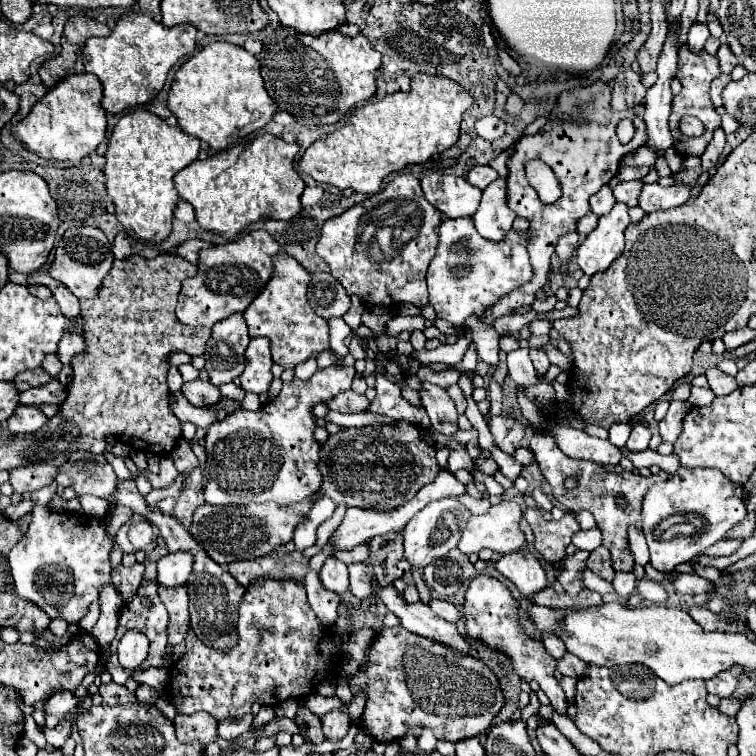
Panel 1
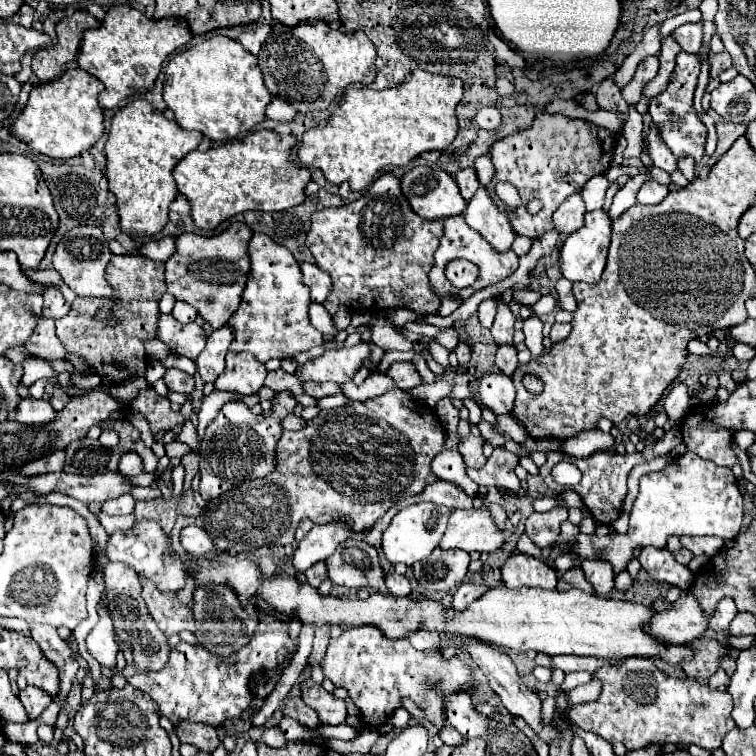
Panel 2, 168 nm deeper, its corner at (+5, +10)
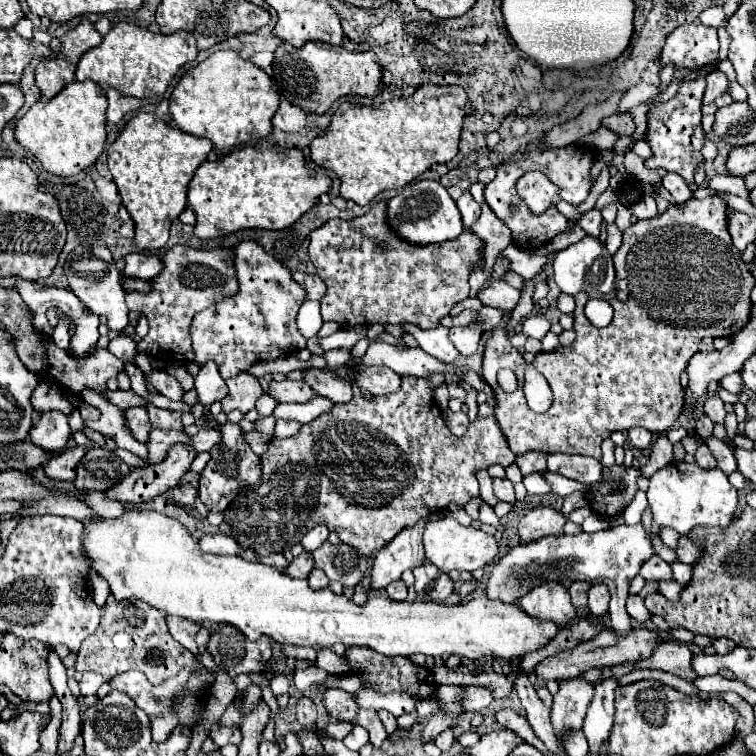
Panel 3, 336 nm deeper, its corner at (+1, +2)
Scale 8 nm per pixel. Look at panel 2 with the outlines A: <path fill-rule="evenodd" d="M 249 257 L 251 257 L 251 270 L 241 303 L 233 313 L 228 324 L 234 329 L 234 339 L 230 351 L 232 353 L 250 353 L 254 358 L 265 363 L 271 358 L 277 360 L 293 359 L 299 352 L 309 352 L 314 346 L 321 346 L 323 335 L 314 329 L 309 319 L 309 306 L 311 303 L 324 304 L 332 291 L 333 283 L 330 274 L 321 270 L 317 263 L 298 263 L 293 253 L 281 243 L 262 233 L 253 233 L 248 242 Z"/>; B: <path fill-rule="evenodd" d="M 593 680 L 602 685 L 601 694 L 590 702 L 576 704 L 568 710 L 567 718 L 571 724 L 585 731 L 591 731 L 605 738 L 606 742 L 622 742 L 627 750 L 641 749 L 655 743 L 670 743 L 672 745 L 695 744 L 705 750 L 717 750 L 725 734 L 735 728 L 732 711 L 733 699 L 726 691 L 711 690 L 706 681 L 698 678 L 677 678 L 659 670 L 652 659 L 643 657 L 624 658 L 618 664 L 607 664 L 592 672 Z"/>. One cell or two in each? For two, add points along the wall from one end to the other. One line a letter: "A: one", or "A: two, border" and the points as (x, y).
A: two, border (300, 263), (301, 278), (308, 287), (312, 302)
B: one

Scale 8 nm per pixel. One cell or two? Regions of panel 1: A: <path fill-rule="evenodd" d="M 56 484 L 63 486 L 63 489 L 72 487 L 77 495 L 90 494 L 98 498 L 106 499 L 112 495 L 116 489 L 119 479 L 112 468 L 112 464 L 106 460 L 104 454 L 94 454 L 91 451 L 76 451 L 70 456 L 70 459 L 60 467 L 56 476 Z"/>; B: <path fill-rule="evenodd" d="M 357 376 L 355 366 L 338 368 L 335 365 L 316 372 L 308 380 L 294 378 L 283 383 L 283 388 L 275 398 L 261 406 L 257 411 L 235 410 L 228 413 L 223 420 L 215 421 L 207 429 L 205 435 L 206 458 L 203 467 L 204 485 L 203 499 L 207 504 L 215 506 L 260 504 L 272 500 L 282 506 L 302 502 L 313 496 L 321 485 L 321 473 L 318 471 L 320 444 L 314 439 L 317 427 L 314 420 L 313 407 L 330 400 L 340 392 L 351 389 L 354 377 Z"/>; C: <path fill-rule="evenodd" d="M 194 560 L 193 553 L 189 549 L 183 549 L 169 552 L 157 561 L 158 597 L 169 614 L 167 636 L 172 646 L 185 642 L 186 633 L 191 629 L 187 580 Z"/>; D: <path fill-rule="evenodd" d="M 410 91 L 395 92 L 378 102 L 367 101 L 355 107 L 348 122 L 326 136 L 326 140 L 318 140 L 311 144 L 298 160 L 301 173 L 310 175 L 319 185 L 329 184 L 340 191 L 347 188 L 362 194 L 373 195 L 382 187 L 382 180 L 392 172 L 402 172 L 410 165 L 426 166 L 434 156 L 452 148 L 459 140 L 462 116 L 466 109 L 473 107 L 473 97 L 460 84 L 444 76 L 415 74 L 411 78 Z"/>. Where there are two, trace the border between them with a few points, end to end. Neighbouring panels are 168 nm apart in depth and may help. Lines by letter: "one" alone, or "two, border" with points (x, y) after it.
A: one
B: one
C: two, border (157, 583), (164, 583), (170, 587), (186, 583)
D: one

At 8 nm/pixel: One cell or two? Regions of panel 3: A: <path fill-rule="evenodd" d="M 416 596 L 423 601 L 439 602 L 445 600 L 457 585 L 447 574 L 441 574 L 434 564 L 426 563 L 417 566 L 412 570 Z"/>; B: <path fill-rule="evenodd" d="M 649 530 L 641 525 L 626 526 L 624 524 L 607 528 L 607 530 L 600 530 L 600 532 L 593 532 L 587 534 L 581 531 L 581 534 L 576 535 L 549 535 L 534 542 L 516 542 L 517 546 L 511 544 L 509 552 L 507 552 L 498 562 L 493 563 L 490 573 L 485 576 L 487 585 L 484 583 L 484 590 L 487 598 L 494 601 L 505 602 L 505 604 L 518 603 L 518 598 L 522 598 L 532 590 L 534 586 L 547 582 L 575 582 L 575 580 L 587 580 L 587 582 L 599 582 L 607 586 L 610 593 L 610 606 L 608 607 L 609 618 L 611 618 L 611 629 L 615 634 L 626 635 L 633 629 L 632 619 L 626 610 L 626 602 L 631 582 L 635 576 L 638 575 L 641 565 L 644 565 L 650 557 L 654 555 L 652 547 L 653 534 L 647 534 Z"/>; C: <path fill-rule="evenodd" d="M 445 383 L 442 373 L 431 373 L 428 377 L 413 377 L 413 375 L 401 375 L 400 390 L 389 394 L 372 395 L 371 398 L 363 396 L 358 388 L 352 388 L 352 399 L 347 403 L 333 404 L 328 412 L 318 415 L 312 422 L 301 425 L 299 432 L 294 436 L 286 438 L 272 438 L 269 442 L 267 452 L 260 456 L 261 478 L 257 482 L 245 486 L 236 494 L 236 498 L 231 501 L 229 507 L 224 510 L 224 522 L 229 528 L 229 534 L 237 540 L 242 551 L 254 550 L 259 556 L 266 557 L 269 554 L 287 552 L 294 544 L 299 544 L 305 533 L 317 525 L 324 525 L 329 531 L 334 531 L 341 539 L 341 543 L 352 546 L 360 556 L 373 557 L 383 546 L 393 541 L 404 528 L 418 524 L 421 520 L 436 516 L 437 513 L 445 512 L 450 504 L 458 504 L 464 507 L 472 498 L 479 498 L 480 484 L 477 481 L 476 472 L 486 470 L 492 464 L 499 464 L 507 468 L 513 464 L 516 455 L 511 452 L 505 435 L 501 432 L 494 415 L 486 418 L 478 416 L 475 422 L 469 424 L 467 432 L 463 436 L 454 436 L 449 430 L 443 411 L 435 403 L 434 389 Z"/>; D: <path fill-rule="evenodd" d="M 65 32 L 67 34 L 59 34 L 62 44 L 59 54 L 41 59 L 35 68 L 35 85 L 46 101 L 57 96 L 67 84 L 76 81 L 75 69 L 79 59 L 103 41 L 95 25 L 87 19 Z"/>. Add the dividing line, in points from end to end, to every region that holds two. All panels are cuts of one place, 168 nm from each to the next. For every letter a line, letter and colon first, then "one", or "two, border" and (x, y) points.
A: one
B: one
C: one
D: one

